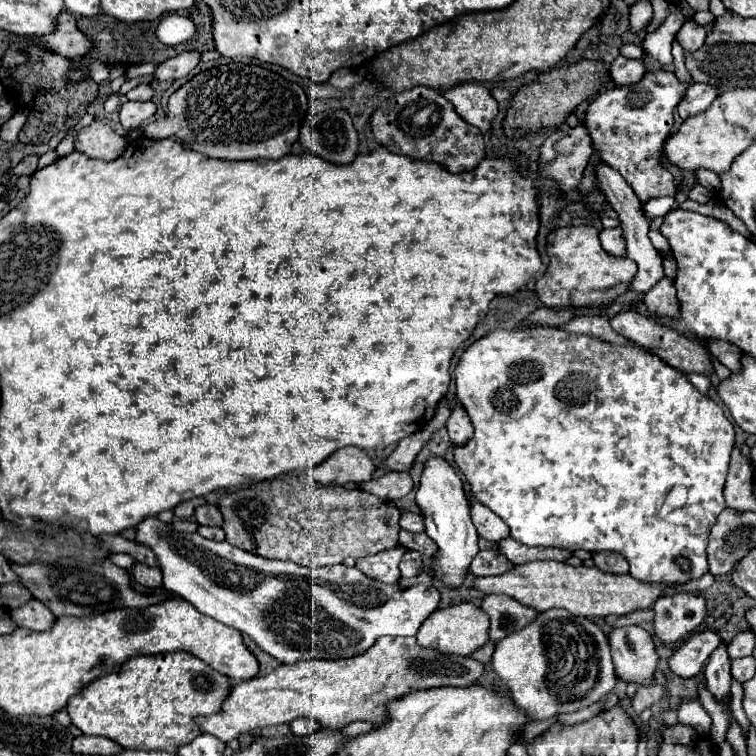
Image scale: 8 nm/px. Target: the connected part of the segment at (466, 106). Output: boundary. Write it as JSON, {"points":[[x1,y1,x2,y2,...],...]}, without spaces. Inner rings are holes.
{"points":[[463,82,447,88,443,96,455,106,457,114,465,122,477,126,481,132,487,132,491,128,491,122,499,112,499,106,489,90,475,82]]}

